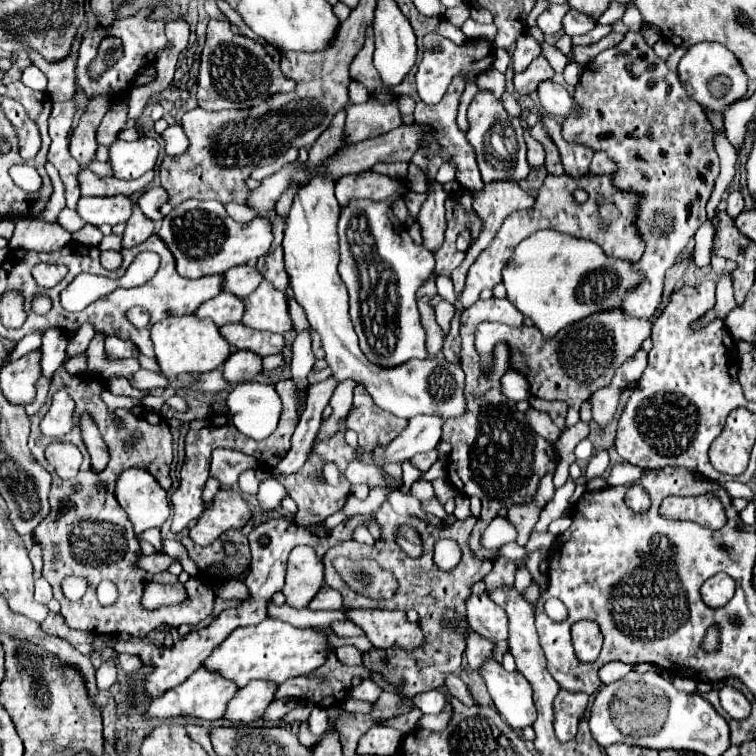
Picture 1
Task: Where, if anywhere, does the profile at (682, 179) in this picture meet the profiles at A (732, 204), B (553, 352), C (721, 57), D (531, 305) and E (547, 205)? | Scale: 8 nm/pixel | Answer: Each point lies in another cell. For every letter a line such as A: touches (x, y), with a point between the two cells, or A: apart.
A: apart
B: touches (635, 315)
C: touches (686, 92)
D: touches (629, 290)
E: touches (634, 215)

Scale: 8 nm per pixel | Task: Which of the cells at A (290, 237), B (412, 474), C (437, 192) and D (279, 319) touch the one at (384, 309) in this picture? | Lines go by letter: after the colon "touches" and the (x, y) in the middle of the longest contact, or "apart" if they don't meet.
A: touches (348, 308)
B: apart
C: touches (427, 249)
D: apart

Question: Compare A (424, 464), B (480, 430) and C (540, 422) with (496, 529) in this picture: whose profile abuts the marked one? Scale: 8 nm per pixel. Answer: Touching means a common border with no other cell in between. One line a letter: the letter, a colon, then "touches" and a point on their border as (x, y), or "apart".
A: apart
B: touches (483, 531)
C: apart

